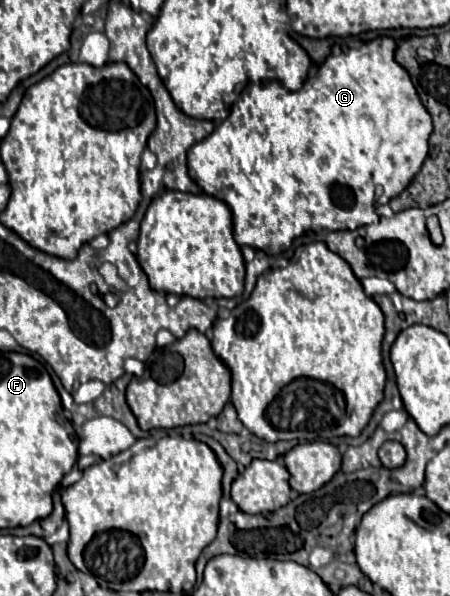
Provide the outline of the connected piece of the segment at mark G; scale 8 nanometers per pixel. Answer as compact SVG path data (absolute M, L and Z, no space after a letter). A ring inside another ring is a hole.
M390 36L376 38L360 48L354 48L346 54L340 56L328 56L326 62L318 68L316 76L308 78L304 86L298 92L286 90L280 82L268 82L268 84L250 84L246 90L242 90L238 102L232 106L232 112L226 120L220 122L220 126L206 136L202 142L194 144L188 150L188 174L190 178L204 190L206 194L222 200L228 204L232 210L232 220L234 220L234 240L240 246L250 246L256 250L266 252L268 256L282 254L284 250L290 248L292 240L298 238L300 234L312 230L312 232L322 232L322 230L356 230L360 226L376 224L380 221L380 216L375 208L388 204L390 198L398 196L416 176L420 170L426 154L428 154L428 136L432 132L432 118L422 106L416 88L410 82L408 72L396 64L394 60L394 50L396 50L396 40ZM382 186L382 196L376 198L376 188Z

